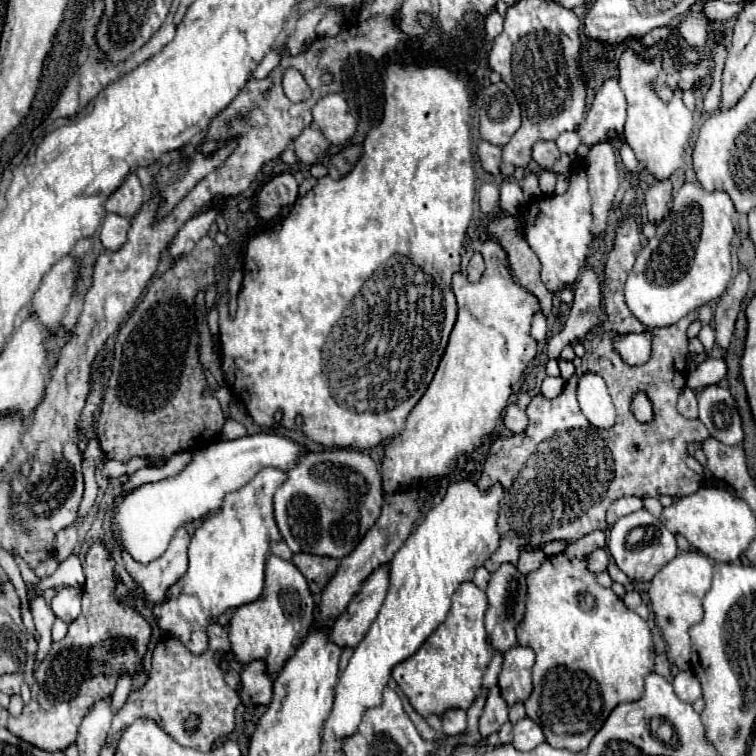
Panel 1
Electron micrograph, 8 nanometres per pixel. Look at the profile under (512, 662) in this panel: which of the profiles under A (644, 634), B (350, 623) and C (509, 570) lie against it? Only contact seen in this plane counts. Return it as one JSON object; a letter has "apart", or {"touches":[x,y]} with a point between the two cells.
{"A":{"touches":[532,668]},"B":"apart","C":{"touches":[511,647]}}

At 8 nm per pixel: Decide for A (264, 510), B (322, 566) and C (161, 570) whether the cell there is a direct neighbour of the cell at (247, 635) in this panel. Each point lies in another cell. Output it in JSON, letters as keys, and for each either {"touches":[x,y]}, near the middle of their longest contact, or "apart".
{"A":{"touches":[262,589]},"B":{"touches":[303,577]},"C":"apart"}

